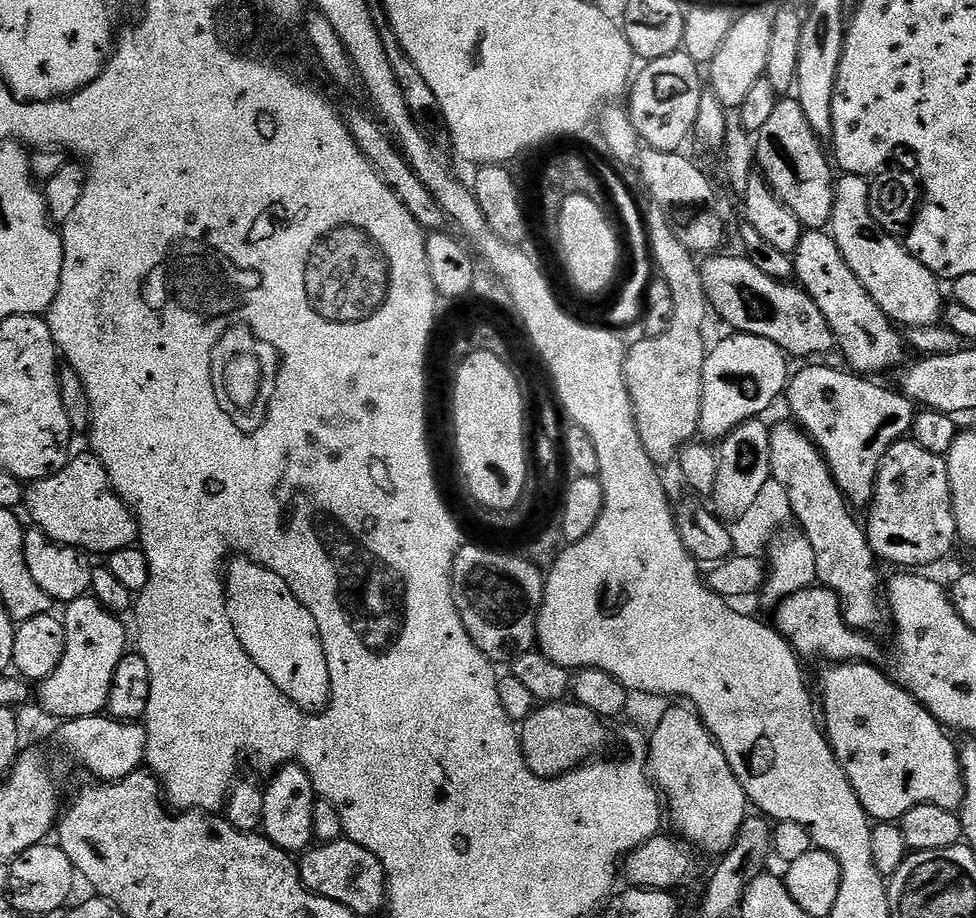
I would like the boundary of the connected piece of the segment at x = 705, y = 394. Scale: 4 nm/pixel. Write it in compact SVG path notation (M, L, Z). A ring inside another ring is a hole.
M728 334L725 340L718 341L713 348L711 345L710 351L704 357L704 369L702 370L702 410L700 411L699 435L705 441L719 442L747 420L763 417L765 415L763 412L779 396L781 399L785 395L790 379L788 363L790 363L790 360L785 352L777 344L766 338Z

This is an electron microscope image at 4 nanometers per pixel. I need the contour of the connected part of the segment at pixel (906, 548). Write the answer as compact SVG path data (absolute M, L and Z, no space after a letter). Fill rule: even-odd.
M910 438L897 440L888 447L876 474L876 489L867 512L868 541L872 553L883 563L901 564L904 570L924 570L927 564L938 563L958 540L947 459L922 450Z

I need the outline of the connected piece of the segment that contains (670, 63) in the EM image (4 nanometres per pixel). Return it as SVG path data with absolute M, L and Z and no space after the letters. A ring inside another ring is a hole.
M681 50L657 60L647 61L643 67L641 72L639 69L635 73L626 96L626 107L634 130L647 147L663 152L681 151L696 127L696 88L702 83L701 65L696 64L694 58Z

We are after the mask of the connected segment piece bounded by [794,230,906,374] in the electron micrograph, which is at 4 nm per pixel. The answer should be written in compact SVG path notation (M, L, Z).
M824 230L805 231L796 247L794 263L795 279L799 287L808 293L818 310L822 310L822 318L826 318L830 326L835 347L838 352L840 348L841 354L844 355L843 363L851 371L857 374L876 374L872 372L905 363L906 342L901 335L899 337L896 334L897 325L889 320L888 315L878 306L878 302L870 298L866 286L858 282L854 270L846 266L831 234Z

